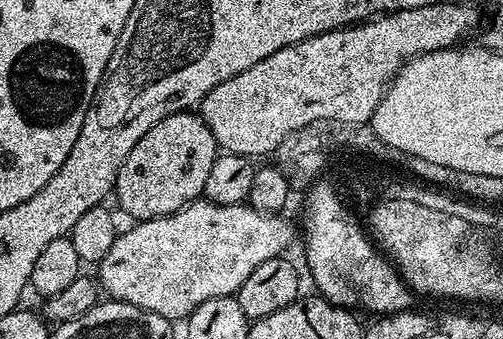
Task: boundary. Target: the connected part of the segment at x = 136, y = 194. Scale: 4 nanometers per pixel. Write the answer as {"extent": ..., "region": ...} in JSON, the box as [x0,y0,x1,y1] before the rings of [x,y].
{"extent":[114,111,218,221],"region":[[[180,111],[166,117],[130,149],[116,178],[114,199],[132,221],[173,215],[203,196],[206,177],[218,154],[214,133],[199,114]]]}

